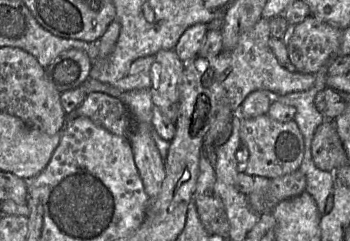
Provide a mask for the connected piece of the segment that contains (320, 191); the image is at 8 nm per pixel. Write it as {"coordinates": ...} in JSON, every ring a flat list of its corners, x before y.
{"coordinates":[[311,153,303,157,299,168,306,176,305,192,315,200,321,216,325,214,325,206,328,196,333,190,334,172,319,169,313,162]]}

